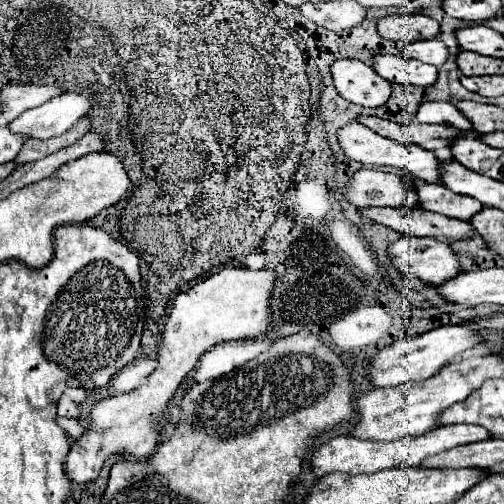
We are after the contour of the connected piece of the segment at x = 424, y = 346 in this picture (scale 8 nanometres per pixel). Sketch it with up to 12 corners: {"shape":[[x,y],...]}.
{"shape":[[469,322],[397,340],[371,360],[379,388],[423,382],[483,336]]}

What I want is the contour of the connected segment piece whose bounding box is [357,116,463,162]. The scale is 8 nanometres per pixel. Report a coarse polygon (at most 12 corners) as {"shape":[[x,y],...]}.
{"shape":[[359,116],[363,126],[431,150],[439,160],[455,160],[451,142],[461,130],[439,124],[395,124]]}

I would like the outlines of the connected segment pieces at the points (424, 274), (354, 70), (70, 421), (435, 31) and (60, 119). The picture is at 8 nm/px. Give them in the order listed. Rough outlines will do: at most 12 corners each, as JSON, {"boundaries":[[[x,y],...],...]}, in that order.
{"boundaries":[[[403,236],[389,256],[407,278],[443,286],[461,274],[439,238]],[[337,60],[337,92],[353,104],[377,108],[389,82],[359,60]],[[57,418],[59,424],[73,440],[85,432],[75,418]],[[423,14],[387,16],[377,30],[387,40],[431,40],[439,22]],[[65,92],[9,124],[45,140],[87,116],[89,94]]]}

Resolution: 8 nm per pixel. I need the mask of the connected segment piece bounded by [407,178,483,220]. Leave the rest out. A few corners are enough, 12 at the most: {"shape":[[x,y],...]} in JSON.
{"shape":[[417,178],[407,184],[423,210],[469,220],[483,208],[475,198]]}

